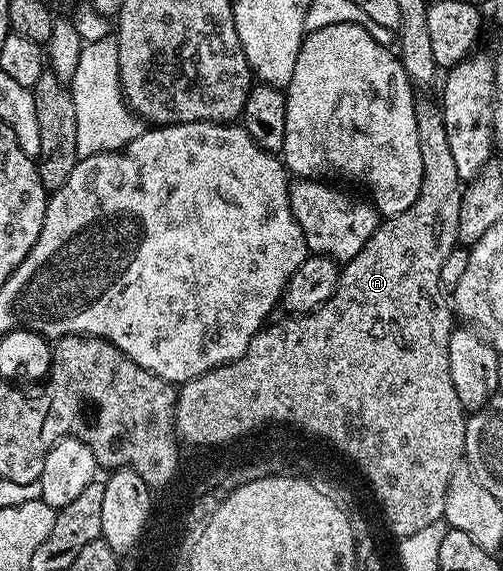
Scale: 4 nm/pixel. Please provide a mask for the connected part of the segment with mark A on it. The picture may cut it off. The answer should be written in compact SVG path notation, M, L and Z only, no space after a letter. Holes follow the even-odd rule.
M420 99L415 102L414 110L416 111L416 127L420 135L420 159L424 167L422 186L416 203L412 203L408 211L400 211L400 215L385 218L379 224L377 231L368 239L368 243L360 247L360 255L356 255L341 266L336 291L321 307L310 313L288 315L276 326L265 326L259 329L258 334L248 343L248 351L244 351L240 359L229 361L226 365L216 367L204 375L193 377L191 381L185 382L178 389L178 405L174 408L175 427L180 427L187 437L195 441L222 441L223 438L242 433L242 430L250 429L250 426L258 425L259 422L269 418L298 422L298 425L307 426L309 430L326 433L326 437L334 437L334 441L338 441L342 449L350 449L350 453L354 453L354 457L358 457L358 461L366 465L366 472L370 473L370 477L374 477L374 484L378 485L378 493L382 494L382 500L388 507L384 512L384 525L387 525L398 539L412 535L412 531L421 531L422 528L443 520L446 492L451 479L454 478L455 469L459 468L464 457L464 431L468 416L467 410L463 409L460 403L460 395L456 395L456 387L452 387L452 371L448 367L448 343L456 328L456 317L452 312L452 305L447 294L446 297L442 294L442 268L445 267L454 245L459 244L458 220L464 182L460 179L460 175L456 175L456 162L452 160L452 147L448 147L448 135L444 131L444 119L439 102ZM300 331L304 333L302 339L306 341L318 335L326 335L326 341L328 339L332 341L334 355L330 357L330 361L326 361L326 367L324 363L322 367L314 367L314 363L310 363L312 367L302 367L302 365L296 367L296 339L300 341Z

